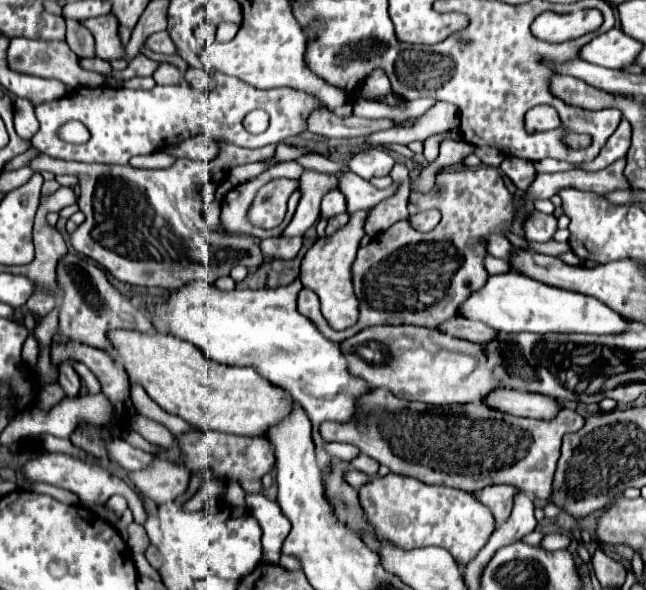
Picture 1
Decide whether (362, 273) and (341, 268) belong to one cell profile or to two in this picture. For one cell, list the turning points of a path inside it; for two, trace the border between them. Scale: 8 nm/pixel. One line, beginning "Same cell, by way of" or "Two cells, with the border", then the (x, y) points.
Two cells, with the border (350, 327), (354, 327), (358, 323), (360, 313), (359, 300), (354, 292), (352, 278), (352, 264), (355, 263), (358, 248), (360, 247)

